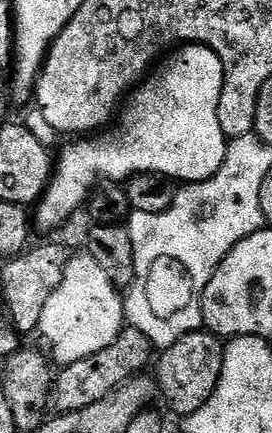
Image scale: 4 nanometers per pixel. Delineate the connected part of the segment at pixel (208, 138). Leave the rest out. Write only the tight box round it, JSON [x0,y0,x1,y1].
[36,44,228,230]

